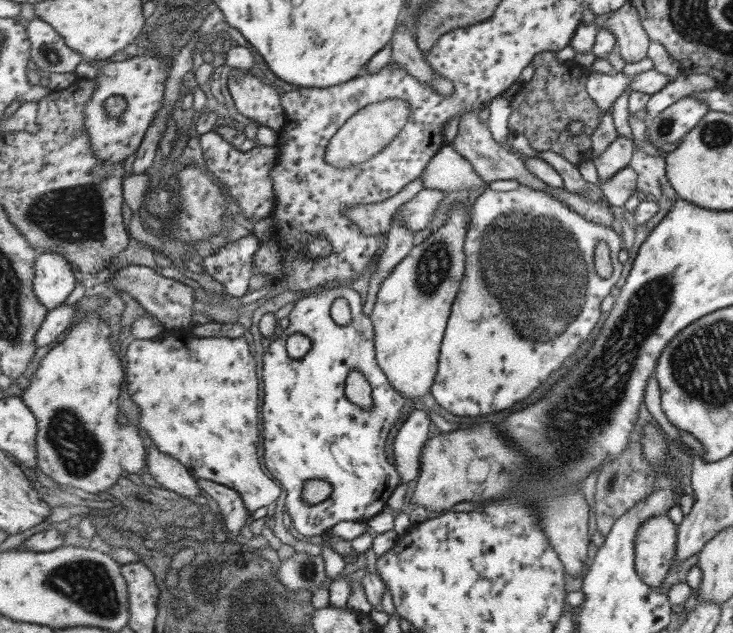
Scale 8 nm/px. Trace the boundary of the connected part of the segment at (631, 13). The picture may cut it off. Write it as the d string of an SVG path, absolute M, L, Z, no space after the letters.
M630 1L615 11L601 29L611 29L614 32L625 62L635 64L645 58L650 40L645 34L638 9Z

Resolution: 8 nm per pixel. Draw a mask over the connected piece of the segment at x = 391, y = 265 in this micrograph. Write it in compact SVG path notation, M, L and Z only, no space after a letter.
M392 223L387 238L388 240L385 248L381 251L380 259L376 264L373 264L371 271L369 271L372 276L370 277L367 301L365 303L365 315L367 316L370 316L374 311L381 283L415 248L415 231L409 230L409 227L403 223Z

